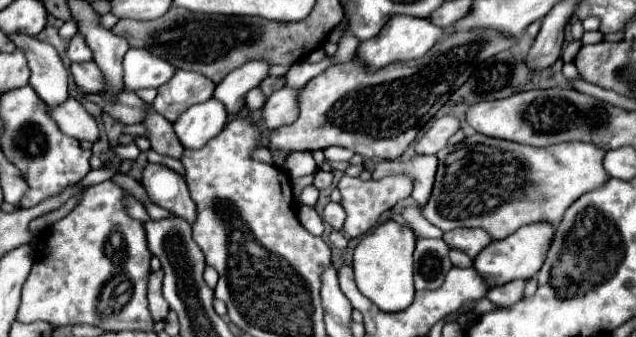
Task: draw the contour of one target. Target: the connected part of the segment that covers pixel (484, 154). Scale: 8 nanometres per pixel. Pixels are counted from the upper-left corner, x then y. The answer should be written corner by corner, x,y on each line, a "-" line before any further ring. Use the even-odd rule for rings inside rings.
473,134
455,146
445,146
437,152
439,170
435,178
435,186
427,206
423,206
423,216
441,228
443,232
467,226
467,228
483,228
495,240
507,238
517,228
525,224
547,222
557,226
563,218
563,212
587,190
601,188
609,178
603,168
605,150
595,144
583,142
563,142
547,148
535,148
527,144
515,144
509,140
499,140
483,134

